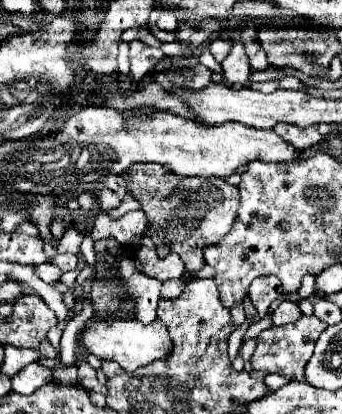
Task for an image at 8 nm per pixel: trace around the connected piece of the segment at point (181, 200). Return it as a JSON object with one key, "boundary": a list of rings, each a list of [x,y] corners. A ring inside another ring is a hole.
{"boundary":[[[133,164],[129,168],[129,174],[129,194],[141,202],[149,224],[153,224],[153,230],[163,230],[163,240],[185,262],[187,272],[183,278],[163,282],[161,298],[177,298],[185,288],[183,284],[187,284],[193,272],[197,272],[205,264],[203,248],[209,244],[217,244],[233,226],[239,204],[239,192],[235,186],[229,186],[223,178],[181,178],[161,164]]]}

